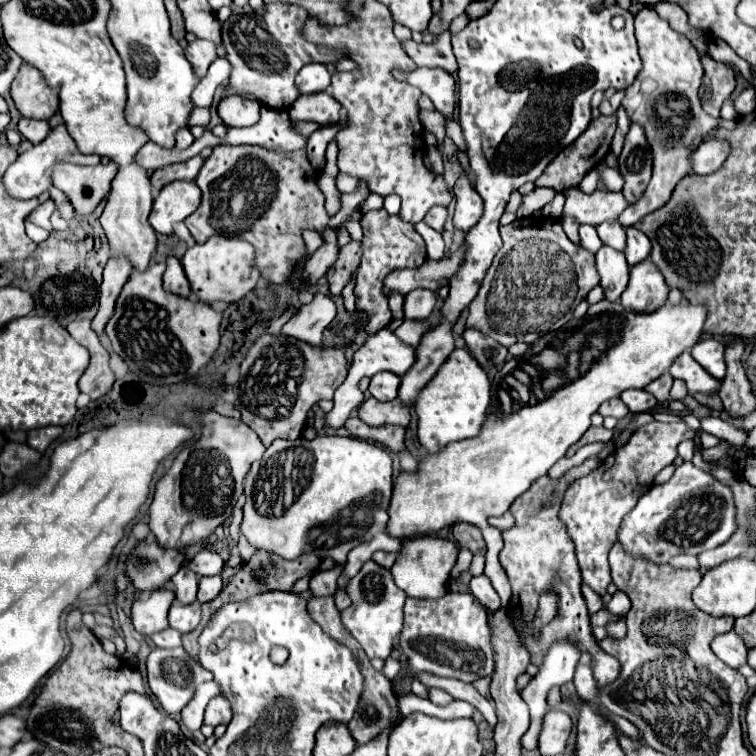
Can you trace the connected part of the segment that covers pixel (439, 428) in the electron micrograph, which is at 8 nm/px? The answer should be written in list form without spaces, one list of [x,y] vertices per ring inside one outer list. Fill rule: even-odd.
[[[453,350],[449,360],[419,392],[415,412],[419,418],[419,442],[429,454],[441,452],[449,442],[473,438],[483,430],[491,402],[491,382],[479,362],[467,350]]]

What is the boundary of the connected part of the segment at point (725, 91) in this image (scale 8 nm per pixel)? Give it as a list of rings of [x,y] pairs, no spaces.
[[[703,56],[701,62],[705,68],[705,76],[699,92],[701,104],[709,116],[717,118],[723,100],[729,98],[731,92],[735,90],[735,76],[727,64],[719,64],[709,56]]]

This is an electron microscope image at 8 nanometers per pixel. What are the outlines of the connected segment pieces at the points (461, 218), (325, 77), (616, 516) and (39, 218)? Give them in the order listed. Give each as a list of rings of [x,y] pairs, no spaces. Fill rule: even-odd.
[[[465,174],[459,176],[453,192],[455,192],[455,200],[457,200],[453,224],[459,230],[471,230],[483,216],[483,200],[477,194],[477,190],[471,186],[471,180]]]
[[[307,64],[297,74],[297,88],[301,94],[315,94],[327,90],[331,84],[331,72],[323,64]]]
[[[651,422],[647,426],[639,426],[629,442],[617,450],[613,450],[597,470],[581,480],[575,480],[565,494],[561,506],[561,520],[565,520],[569,528],[569,536],[575,542],[575,552],[581,568],[583,582],[589,584],[597,594],[605,594],[611,582],[607,554],[615,544],[617,528],[627,512],[637,504],[637,500],[653,486],[653,478],[673,460],[677,458],[679,442],[695,438],[695,430],[691,430],[685,422],[677,424],[661,424]]]
[[[47,200],[47,202],[43,202],[41,206],[37,206],[37,208],[29,214],[29,222],[37,224],[37,226],[41,226],[41,228],[45,228],[45,230],[53,230],[53,228],[51,228],[51,222],[49,222],[49,216],[53,214],[53,210],[55,210],[55,204],[53,204],[51,200]]]

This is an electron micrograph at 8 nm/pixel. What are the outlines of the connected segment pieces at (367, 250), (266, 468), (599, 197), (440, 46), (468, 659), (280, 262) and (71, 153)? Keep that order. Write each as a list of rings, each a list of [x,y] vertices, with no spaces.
[[[373,210],[367,212],[361,218],[361,226],[363,226],[363,258],[361,258],[361,266],[357,272],[357,286],[355,286],[355,296],[357,296],[357,310],[365,314],[367,324],[365,324],[365,332],[369,336],[377,334],[381,328],[389,326],[393,316],[387,304],[387,296],[383,292],[383,282],[387,278],[387,274],[391,274],[393,270],[399,268],[419,268],[425,260],[427,260],[427,250],[425,250],[425,242],[423,238],[415,232],[413,224],[401,220],[399,216],[391,216],[385,210]]]
[[[317,436],[313,440],[307,438],[297,438],[297,440],[275,440],[263,454],[263,458],[259,462],[255,462],[245,478],[243,484],[243,494],[245,494],[245,506],[243,506],[243,522],[241,522],[241,534],[249,540],[249,544],[253,544],[255,548],[267,550],[271,554],[283,556],[283,558],[297,558],[305,552],[317,552],[321,558],[331,556],[337,564],[343,564],[347,560],[347,554],[351,548],[359,546],[361,542],[371,540],[373,536],[377,536],[379,532],[387,530],[387,522],[389,522],[389,500],[391,500],[391,490],[393,490],[393,482],[391,482],[391,454],[367,440],[359,440],[359,438],[351,438],[351,436]]]
[[[576,187],[563,191],[566,196],[565,212],[581,218],[582,221],[597,226],[609,220],[619,218],[619,214],[629,206],[623,192],[611,192],[611,190],[597,190],[593,194],[583,194]]]
[[[446,30],[437,36],[437,40],[429,40],[427,42],[415,42],[415,40],[405,40],[403,42],[403,50],[407,52],[407,56],[417,64],[417,66],[427,66],[427,68],[443,68],[449,74],[453,74],[457,70],[457,62],[455,62],[455,54],[453,54],[453,46],[451,45],[451,32]]]
[[[445,594],[441,600],[415,600],[405,602],[405,626],[401,632],[401,650],[409,656],[411,672],[431,672],[435,676],[457,678],[461,682],[475,682],[493,674],[493,648],[491,630],[487,624],[487,612],[473,594]]]
[[[215,146],[213,154],[205,160],[201,172],[195,178],[197,186],[203,192],[201,204],[199,208],[185,218],[185,224],[191,232],[191,236],[205,244],[211,236],[237,236],[243,238],[251,244],[255,244],[257,248],[257,268],[261,272],[261,276],[265,280],[269,280],[271,284],[283,284],[287,282],[293,266],[307,256],[307,248],[305,242],[301,238],[301,230],[309,228],[309,230],[317,230],[321,232],[325,226],[329,228],[339,228],[345,218],[351,214],[353,208],[357,208],[369,192],[367,184],[361,182],[359,190],[355,190],[353,194],[343,194],[343,210],[335,216],[329,218],[327,212],[323,212],[323,192],[317,188],[317,172],[311,168],[305,152],[269,152],[265,148],[257,148],[257,146]]]
[[[57,126],[49,132],[49,136],[41,144],[19,154],[19,158],[9,166],[9,170],[3,176],[7,194],[17,200],[29,200],[29,198],[37,198],[39,194],[49,190],[51,188],[51,170],[57,160],[71,162],[71,164],[83,164],[83,166],[95,166],[99,162],[99,156],[85,156],[85,154],[77,152],[77,146],[75,146],[73,138],[67,134],[65,126]]]

